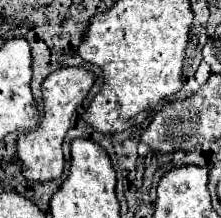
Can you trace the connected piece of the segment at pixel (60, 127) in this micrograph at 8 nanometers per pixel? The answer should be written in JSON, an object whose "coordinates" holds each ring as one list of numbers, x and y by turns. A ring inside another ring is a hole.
{"coordinates":[[67,67,61,71,53,71,53,75,49,75,41,87,43,91,43,103,45,103,45,117,41,121,41,125,31,133,23,133,17,139,17,155,19,161,23,163,23,175,27,181,33,183,45,183,45,181,53,181,59,179,63,175,63,137,71,125,71,117,75,113,75,109,79,107,79,103,87,97,89,89,93,87,95,77,91,71,79,69,79,67]]}

